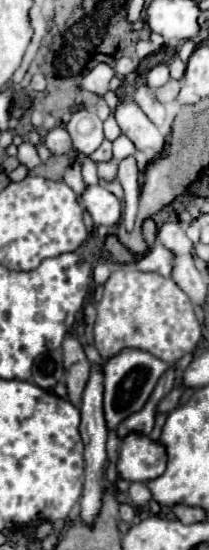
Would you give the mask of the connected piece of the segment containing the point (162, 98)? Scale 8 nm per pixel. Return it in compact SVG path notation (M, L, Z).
M175 80L167 82L167 84L161 86L161 88L155 88L155 96L157 96L157 100L159 100L161 104L173 102L175 96L177 96L177 92L179 92L179 82L175 82Z

